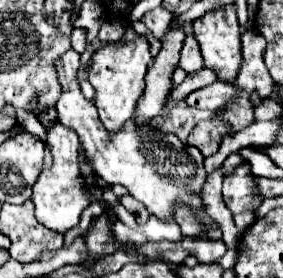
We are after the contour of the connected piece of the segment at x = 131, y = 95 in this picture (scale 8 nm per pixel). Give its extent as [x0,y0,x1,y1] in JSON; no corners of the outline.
[89,36,151,132]

